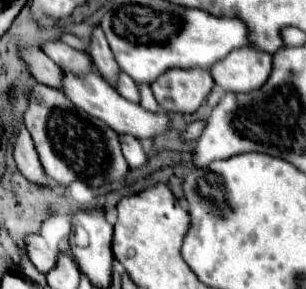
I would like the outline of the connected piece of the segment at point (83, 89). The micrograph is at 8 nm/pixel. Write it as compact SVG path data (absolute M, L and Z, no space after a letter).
M63 72L63 94L71 100L71 104L83 112L87 112L93 118L103 120L107 126L111 126L119 134L131 134L135 138L151 138L157 134L163 134L169 130L169 118L163 114L151 114L143 110L139 104L133 104L125 98L121 98L103 78L99 78L99 72L85 72L85 74L71 74Z

